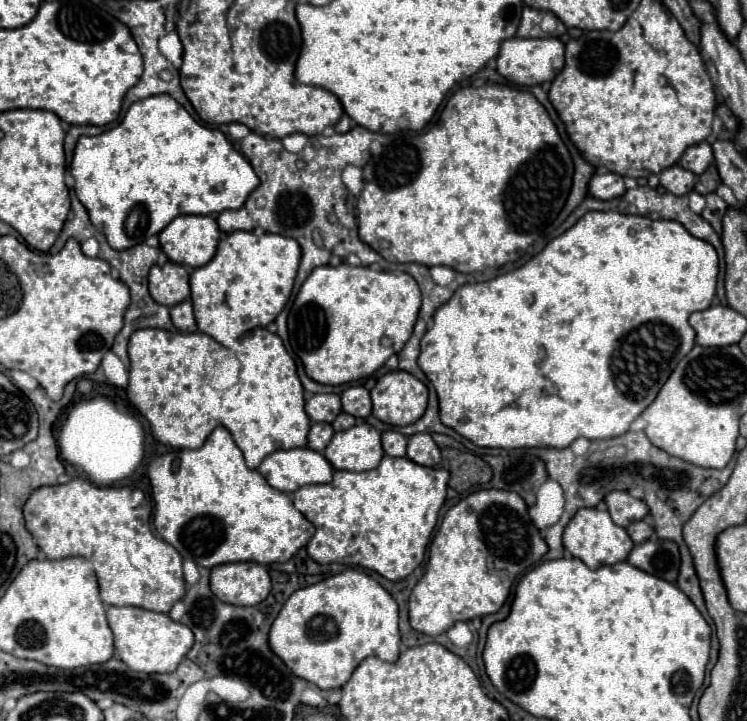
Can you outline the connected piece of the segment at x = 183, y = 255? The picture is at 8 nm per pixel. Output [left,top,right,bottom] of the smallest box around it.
[159,215,219,267]

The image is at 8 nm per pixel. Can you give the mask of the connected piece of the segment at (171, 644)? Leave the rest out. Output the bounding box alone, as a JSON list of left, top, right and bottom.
[107,607,193,673]

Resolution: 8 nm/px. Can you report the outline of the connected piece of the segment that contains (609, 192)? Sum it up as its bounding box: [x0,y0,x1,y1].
[589,173,625,199]

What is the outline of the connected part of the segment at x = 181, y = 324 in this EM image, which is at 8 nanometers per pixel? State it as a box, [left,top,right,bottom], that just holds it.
[169,301,197,333]

